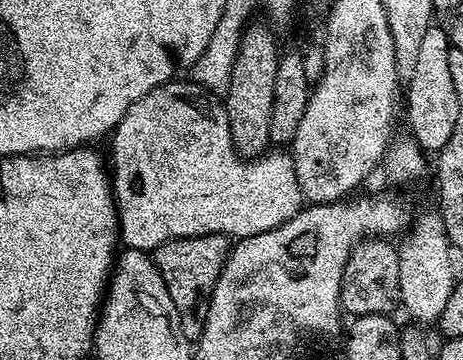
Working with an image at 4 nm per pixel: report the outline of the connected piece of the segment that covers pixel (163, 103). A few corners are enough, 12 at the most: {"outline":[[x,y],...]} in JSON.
{"outline":[[193,80],[112,132],[121,245],[237,240],[304,206],[289,153],[242,158]]}

